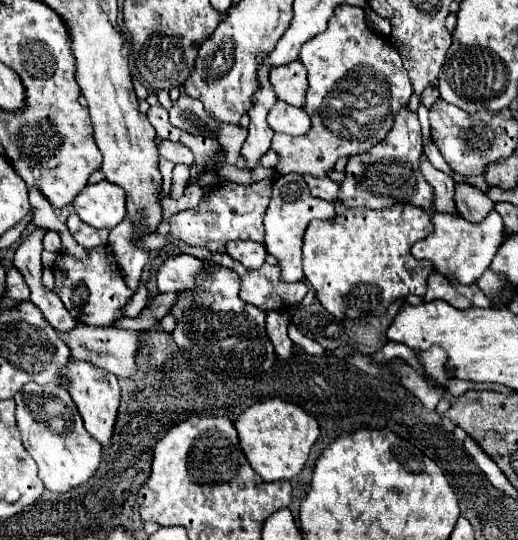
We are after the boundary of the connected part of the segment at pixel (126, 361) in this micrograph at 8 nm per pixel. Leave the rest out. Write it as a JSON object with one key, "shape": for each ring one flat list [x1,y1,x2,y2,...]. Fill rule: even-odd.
{"shape":[[77,323,77,327,67,335,59,333,59,337,67,343,73,357,79,361,89,361,95,367,101,367,117,377,131,377,139,371,137,357,139,357,139,343,145,331,129,331,129,329,117,329,117,327,89,327,83,323]]}

